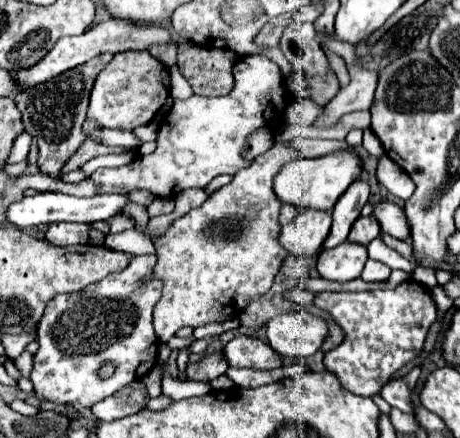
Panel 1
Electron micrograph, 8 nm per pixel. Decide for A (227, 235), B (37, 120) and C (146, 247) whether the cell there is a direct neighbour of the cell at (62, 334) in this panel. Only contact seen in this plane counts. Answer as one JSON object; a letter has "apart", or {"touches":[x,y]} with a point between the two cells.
{"A":{"touches":[154,308]},"B":"apart","C":{"touches":[144,254]}}

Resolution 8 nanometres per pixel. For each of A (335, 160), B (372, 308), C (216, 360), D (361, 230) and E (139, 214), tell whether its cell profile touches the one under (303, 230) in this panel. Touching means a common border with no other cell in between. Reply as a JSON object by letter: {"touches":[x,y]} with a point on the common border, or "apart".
{"A":{"touches":[315,208]},"B":"apart","C":"apart","D":"apart","E":"apart"}

